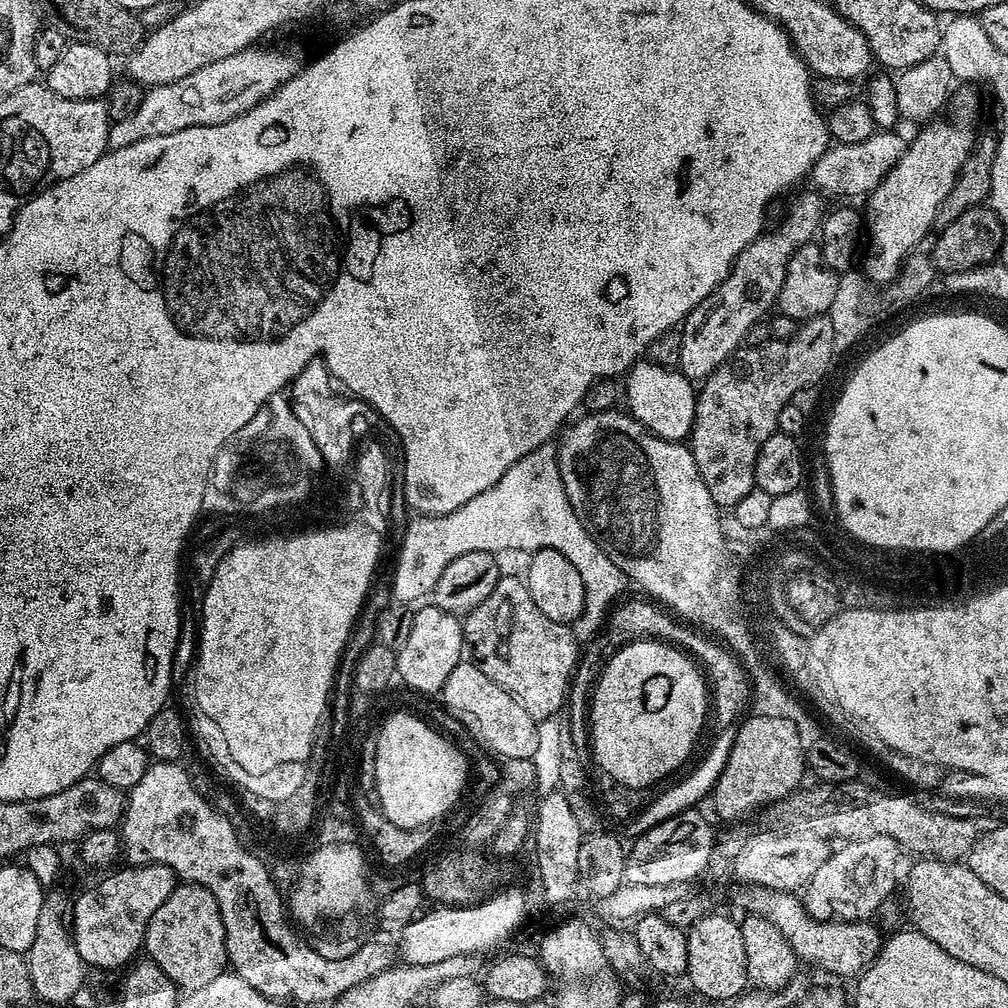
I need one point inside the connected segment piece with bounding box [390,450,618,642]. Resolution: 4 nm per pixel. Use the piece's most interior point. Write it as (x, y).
(527, 509)

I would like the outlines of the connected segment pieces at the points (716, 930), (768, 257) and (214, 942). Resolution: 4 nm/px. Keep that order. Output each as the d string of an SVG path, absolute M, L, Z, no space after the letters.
M709 914L687 929L688 970L686 980L710 1000L729 1002L749 987L746 974L746 944L739 923L728 916Z
M811 190L805 196L800 196L788 208L788 213L784 216L784 221L777 226L776 232L765 231L747 248L736 261L727 279L715 288L703 302L697 306L685 318L681 336L681 354L679 371L683 372L689 380L693 382L703 382L719 370L722 365L731 360L737 352L741 351L744 339L752 332L752 327L756 323L763 321L777 307L780 299L780 291L786 282L788 263L792 261L793 254L798 251L803 244L809 243L821 231L821 224L824 223L826 207L820 201L821 193Z
M187 882L177 883L176 888L169 895L166 902L163 902L162 906L159 906L158 910L154 911L154 916L150 918L148 928L145 930L143 947L146 951L148 950L146 952L147 959L153 960L164 971L166 978L174 981L177 988L184 992L193 992L194 990L199 990L201 986L207 986L208 983L214 982L214 978L218 978L229 967L228 951L226 950L226 930L222 926L222 914L218 910L218 902L202 886L198 886L197 884L189 884Z

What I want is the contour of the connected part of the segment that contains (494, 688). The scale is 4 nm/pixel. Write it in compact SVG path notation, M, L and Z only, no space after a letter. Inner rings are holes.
M461 659L460 664L450 670L450 678L446 678L442 689L443 696L443 711L450 713L483 751L504 762L508 759L532 759L538 747L538 722L526 714L526 706L522 706L514 694L486 678L471 659Z

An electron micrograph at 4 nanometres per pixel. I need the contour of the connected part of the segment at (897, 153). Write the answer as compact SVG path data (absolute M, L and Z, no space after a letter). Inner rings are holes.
M899 119L893 129L879 129L863 142L841 144L835 143L824 152L822 158L812 167L810 178L817 189L846 196L871 195L880 185L888 172L908 152L909 146L917 137L920 126L910 119Z

